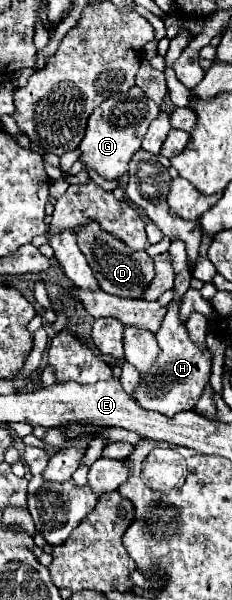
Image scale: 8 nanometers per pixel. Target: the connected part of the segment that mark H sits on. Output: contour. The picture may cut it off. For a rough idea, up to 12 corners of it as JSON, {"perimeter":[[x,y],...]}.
{"perimeter":[[170,244],[174,298],[154,334],[154,370],[132,398],[172,418],[194,410],[212,352],[190,342],[178,304],[192,280],[184,244]]}

